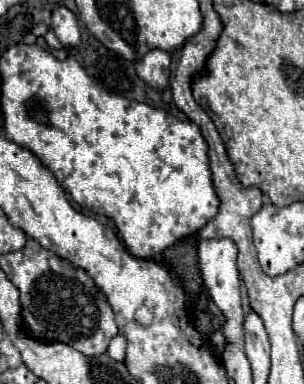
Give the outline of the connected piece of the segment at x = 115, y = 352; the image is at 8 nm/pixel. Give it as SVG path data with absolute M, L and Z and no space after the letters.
M116 334L116 336L110 340L108 356L114 358L116 362L122 362L122 360L124 360L124 352L126 352L126 338L124 338L124 334Z

